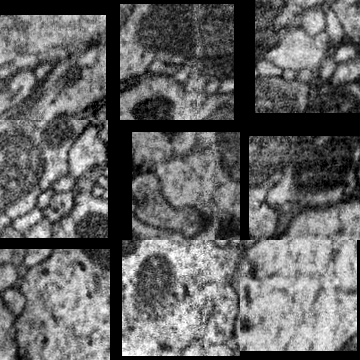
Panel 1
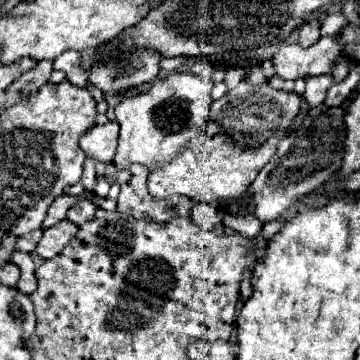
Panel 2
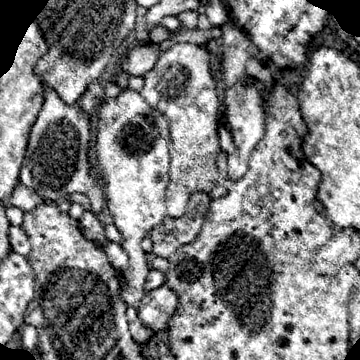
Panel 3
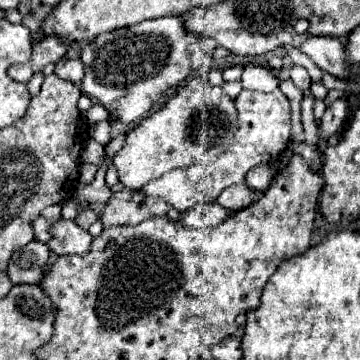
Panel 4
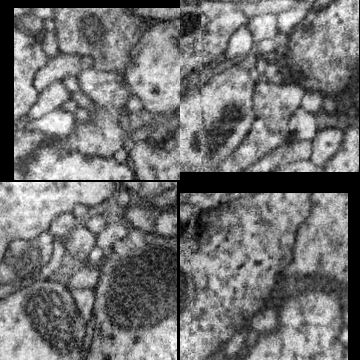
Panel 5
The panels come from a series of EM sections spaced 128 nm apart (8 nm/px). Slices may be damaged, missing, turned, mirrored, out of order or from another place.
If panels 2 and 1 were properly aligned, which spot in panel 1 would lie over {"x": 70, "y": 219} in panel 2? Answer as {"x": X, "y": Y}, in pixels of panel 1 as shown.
{"x": 58, "y": 217}

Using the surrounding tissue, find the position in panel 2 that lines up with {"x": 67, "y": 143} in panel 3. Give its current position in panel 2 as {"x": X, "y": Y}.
{"x": 143, "y": 67}

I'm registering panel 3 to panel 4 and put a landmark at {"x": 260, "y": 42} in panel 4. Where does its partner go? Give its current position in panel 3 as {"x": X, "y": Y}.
{"x": 116, "y": 34}

